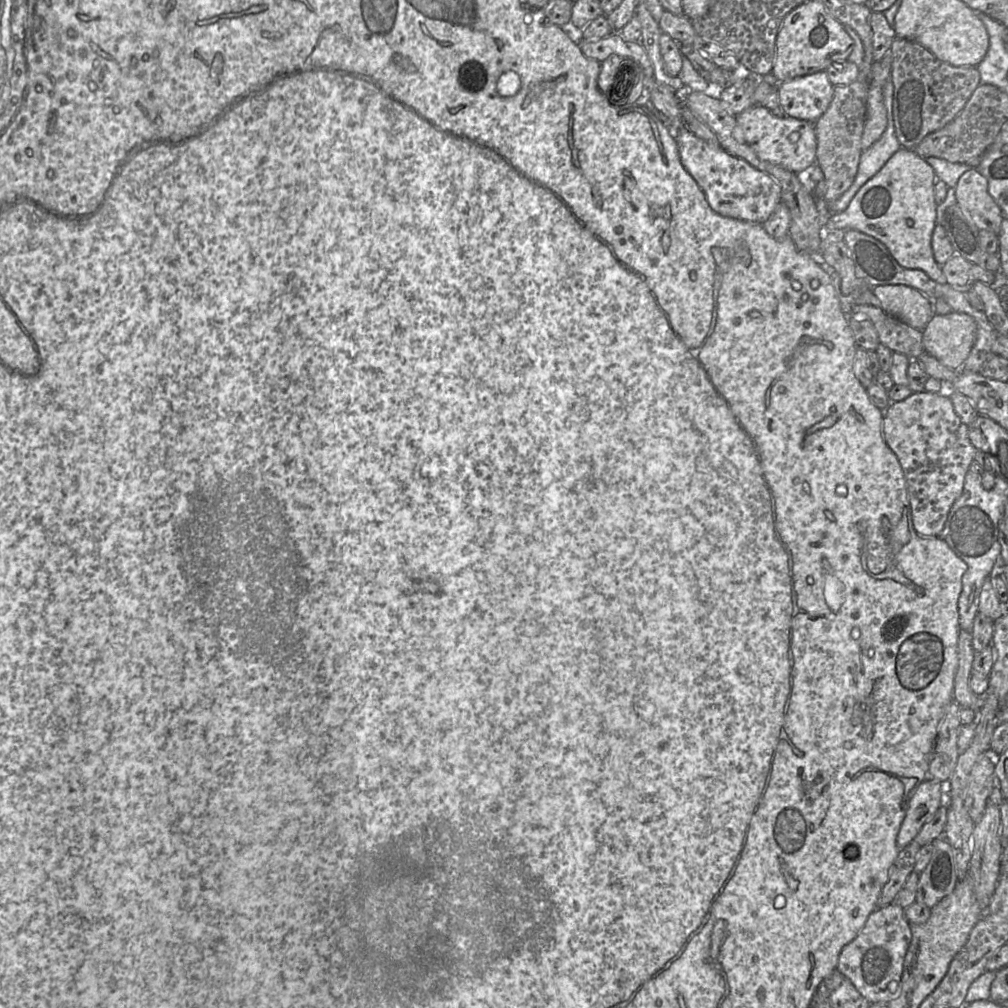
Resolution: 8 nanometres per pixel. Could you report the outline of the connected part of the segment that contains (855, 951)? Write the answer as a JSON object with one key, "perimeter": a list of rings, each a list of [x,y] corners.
{"perimeter":[[[891,903],[875,909],[857,937],[840,952],[836,969],[846,976],[870,1004],[896,999],[901,991],[904,960],[912,940],[905,909]]]}

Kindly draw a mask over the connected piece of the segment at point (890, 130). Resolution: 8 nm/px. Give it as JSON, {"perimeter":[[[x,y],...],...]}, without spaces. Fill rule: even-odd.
{"perimeter":[[[891,77],[886,79],[883,85],[883,100],[887,117],[887,127],[884,133],[872,146],[863,150],[858,172],[849,189],[837,200],[828,205],[825,205],[823,200],[817,200],[820,202],[820,211],[825,206],[830,213],[845,211],[859,189],[882,169],[895,152],[902,148],[895,134],[893,121],[893,83]]]}

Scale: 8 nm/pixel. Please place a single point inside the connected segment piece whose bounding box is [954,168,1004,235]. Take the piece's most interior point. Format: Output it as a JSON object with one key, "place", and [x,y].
{"place":[971,192]}

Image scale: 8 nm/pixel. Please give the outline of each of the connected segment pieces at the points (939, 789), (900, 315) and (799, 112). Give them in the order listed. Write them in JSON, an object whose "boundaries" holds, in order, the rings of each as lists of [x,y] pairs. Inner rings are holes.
{"boundaries":[[[[927,778],[918,785],[898,832],[896,844],[899,851],[914,840],[922,826],[945,802],[946,783]]],[[[880,285],[873,288],[882,309],[909,326],[923,330],[934,316],[933,300],[905,285]]],[[[825,70],[779,82],[777,88],[785,115],[809,122],[823,115],[834,92]]]]}

